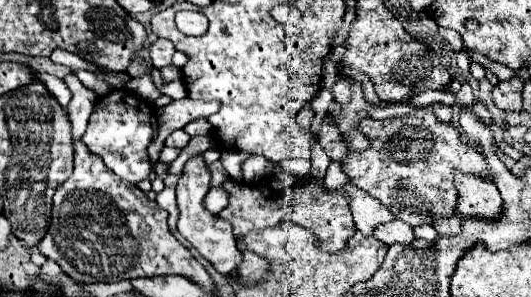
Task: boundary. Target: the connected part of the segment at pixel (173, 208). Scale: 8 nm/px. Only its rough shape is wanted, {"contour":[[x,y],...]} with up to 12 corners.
{"contour":[[175,189],[157,193],[159,207],[169,211],[169,231],[175,233],[179,209]]}

